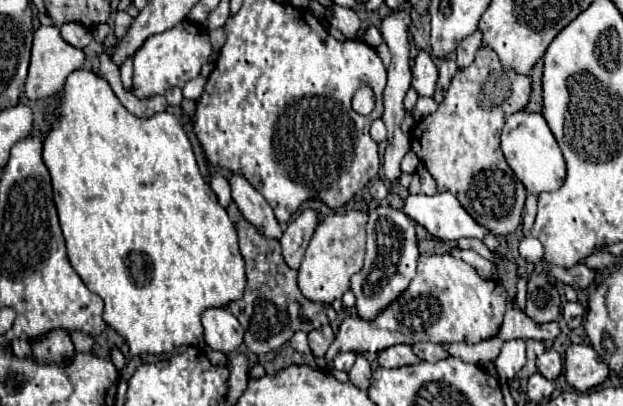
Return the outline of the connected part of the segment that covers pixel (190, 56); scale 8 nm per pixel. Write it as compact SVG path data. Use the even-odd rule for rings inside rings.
M188 19L180 21L172 29L150 35L144 45L134 53L134 87L138 97L162 95L170 85L182 87L186 81L198 77L204 63L214 61L216 55L212 51L208 31L190 23Z

